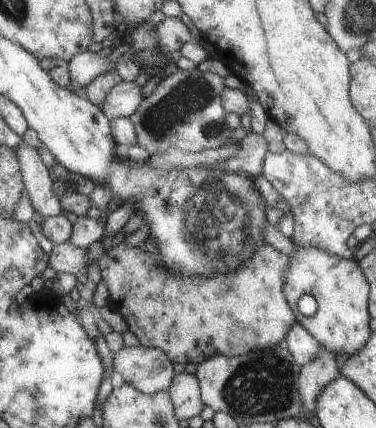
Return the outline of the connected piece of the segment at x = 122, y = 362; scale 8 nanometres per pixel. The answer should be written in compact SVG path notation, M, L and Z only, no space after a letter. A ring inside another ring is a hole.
M123 346L117 354L114 354L113 362L115 372L119 372L127 384L144 391L145 394L167 391L175 376L173 360L155 347Z

